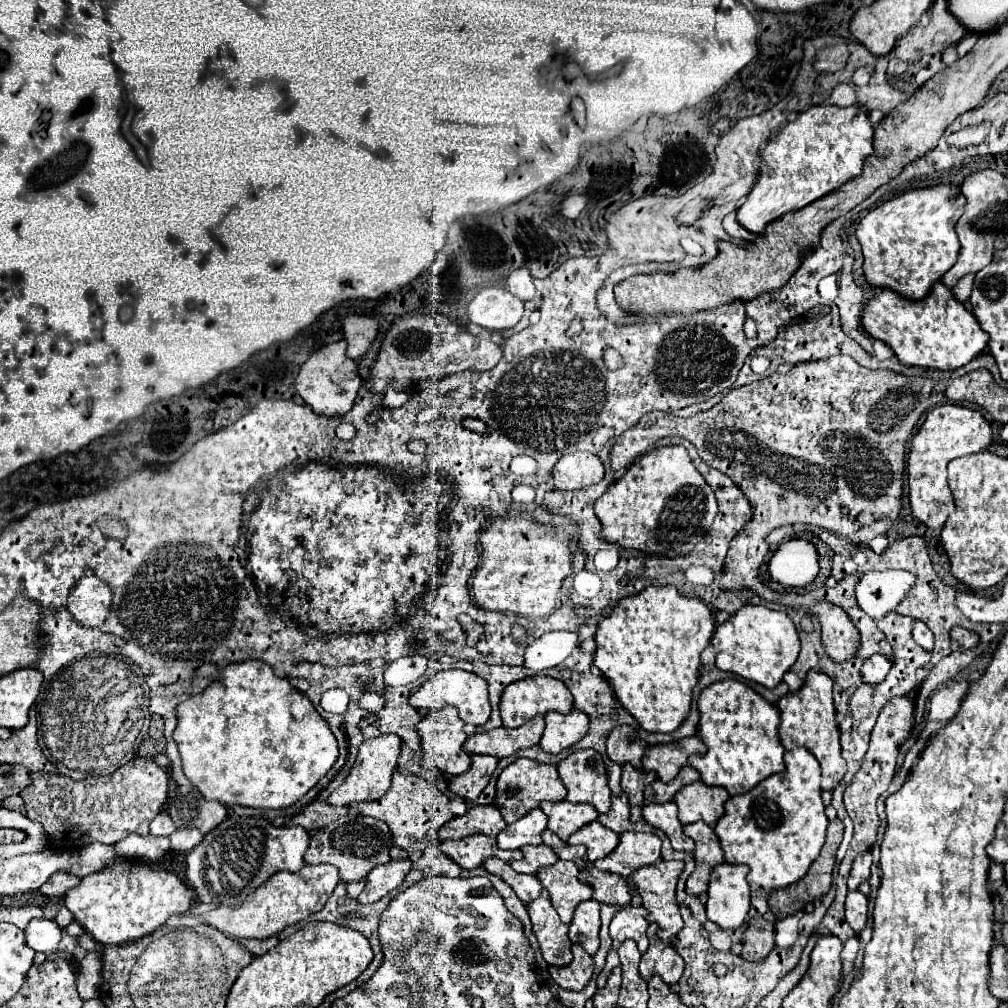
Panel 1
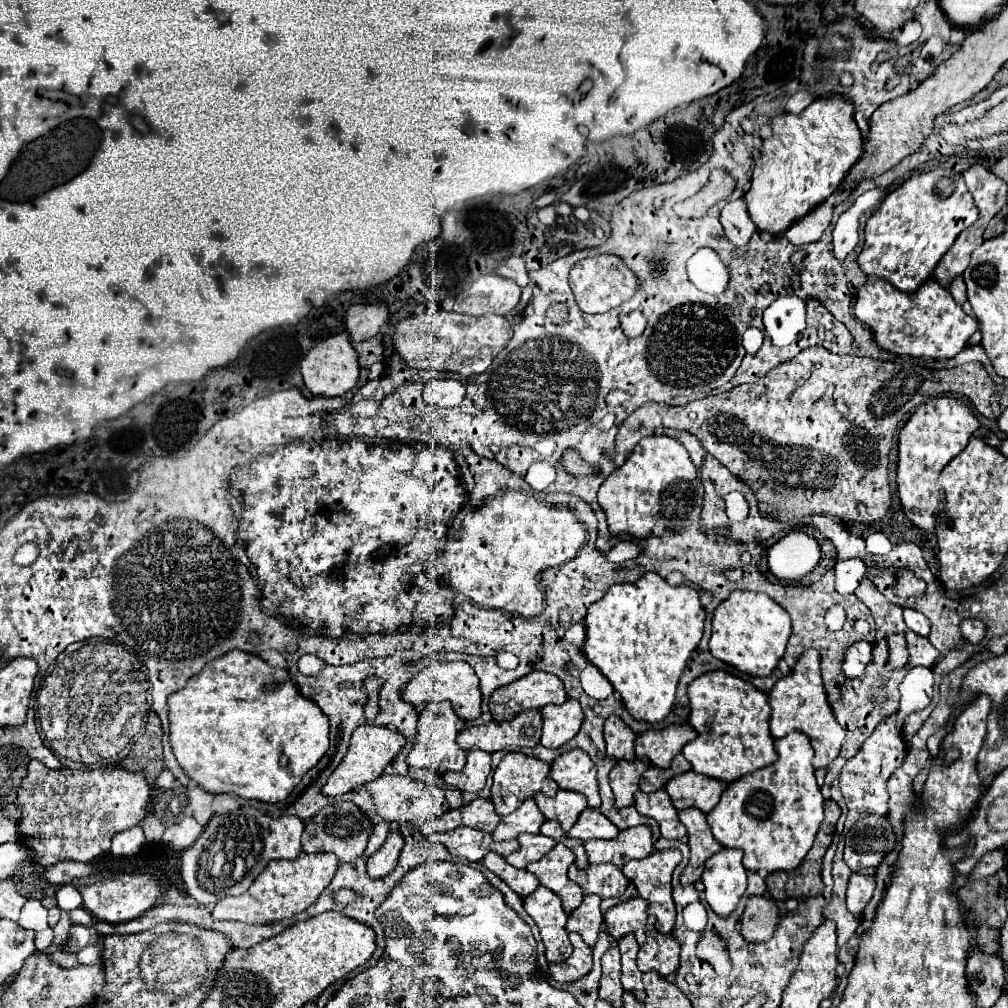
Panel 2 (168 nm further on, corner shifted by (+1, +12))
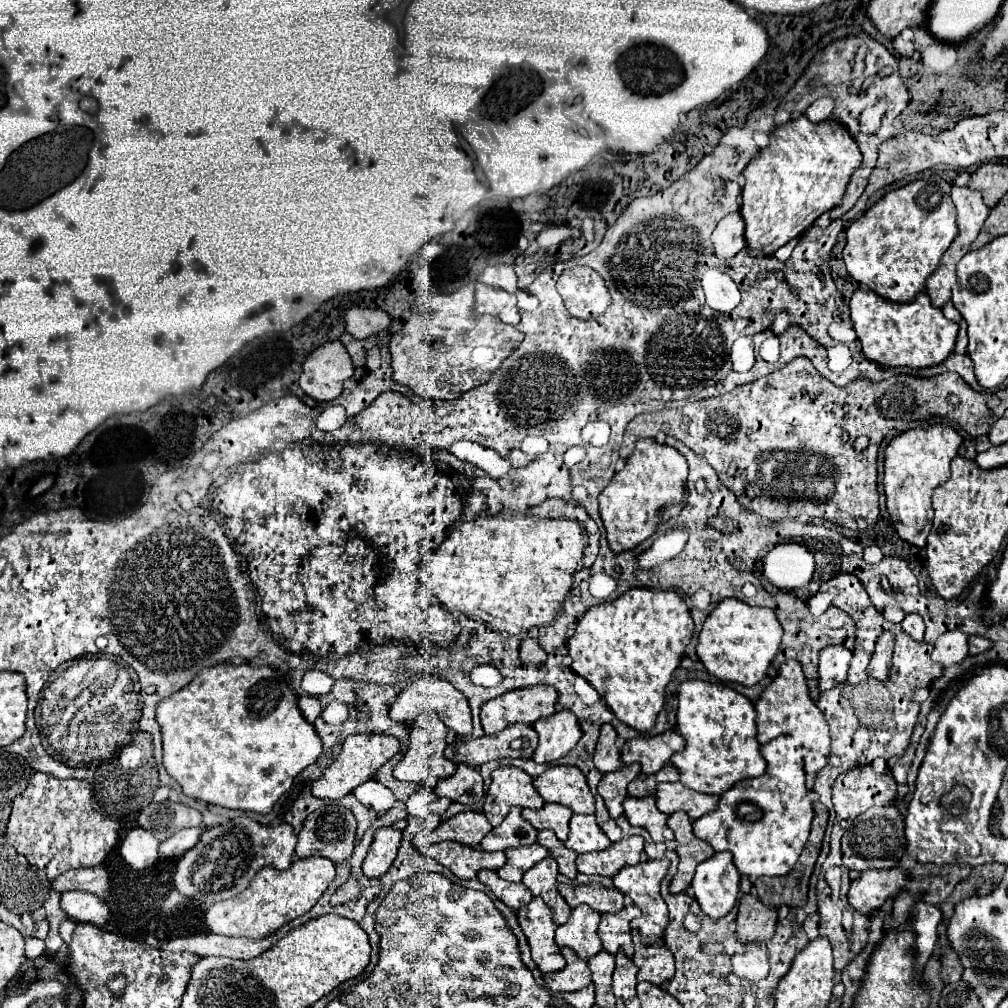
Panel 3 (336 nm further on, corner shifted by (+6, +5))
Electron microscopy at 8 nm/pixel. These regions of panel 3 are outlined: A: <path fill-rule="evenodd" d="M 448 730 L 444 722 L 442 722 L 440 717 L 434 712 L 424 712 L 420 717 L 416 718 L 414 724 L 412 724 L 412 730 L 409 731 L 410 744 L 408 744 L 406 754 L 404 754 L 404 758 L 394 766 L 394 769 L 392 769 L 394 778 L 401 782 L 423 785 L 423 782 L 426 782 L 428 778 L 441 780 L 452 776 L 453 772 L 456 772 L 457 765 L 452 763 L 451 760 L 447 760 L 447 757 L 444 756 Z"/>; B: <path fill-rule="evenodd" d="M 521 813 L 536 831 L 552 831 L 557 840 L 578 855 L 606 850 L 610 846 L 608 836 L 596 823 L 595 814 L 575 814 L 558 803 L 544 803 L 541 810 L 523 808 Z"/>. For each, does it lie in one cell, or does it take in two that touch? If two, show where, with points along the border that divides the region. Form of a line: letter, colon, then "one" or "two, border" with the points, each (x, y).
A: one
B: two, border (573, 813), (568, 821), (568, 835), (562, 842)

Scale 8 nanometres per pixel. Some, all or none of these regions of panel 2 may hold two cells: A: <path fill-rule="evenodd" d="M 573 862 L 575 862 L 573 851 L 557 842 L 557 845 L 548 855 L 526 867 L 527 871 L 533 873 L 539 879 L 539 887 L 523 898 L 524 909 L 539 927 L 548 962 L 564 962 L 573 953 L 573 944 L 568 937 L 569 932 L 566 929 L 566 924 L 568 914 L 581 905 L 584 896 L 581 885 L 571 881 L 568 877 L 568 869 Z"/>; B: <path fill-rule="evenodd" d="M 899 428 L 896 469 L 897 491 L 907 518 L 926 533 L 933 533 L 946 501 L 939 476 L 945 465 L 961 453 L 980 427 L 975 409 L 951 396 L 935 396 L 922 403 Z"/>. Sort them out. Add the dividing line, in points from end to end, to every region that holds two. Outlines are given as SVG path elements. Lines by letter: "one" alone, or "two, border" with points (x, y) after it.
A: two, border (539, 884), (543, 884), (558, 896), (562, 908), (567, 914)
B: one

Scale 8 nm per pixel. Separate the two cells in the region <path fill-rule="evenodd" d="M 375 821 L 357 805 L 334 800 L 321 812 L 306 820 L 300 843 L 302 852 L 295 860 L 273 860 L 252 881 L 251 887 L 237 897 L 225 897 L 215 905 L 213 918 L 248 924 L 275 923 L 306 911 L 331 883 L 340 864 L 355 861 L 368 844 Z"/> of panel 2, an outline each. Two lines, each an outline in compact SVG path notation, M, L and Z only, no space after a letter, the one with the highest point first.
M334 800L313 816L312 820L305 821L300 837L302 852L307 854L330 852L336 855L340 864L353 862L364 853L369 836L373 833L374 824L375 821L369 819L354 803Z
M301 852L295 860L273 860L265 870L252 881L251 887L237 897L225 897L215 905L213 918L248 924L275 923L292 915L306 911L317 901L323 890L331 883L340 866L335 854Z

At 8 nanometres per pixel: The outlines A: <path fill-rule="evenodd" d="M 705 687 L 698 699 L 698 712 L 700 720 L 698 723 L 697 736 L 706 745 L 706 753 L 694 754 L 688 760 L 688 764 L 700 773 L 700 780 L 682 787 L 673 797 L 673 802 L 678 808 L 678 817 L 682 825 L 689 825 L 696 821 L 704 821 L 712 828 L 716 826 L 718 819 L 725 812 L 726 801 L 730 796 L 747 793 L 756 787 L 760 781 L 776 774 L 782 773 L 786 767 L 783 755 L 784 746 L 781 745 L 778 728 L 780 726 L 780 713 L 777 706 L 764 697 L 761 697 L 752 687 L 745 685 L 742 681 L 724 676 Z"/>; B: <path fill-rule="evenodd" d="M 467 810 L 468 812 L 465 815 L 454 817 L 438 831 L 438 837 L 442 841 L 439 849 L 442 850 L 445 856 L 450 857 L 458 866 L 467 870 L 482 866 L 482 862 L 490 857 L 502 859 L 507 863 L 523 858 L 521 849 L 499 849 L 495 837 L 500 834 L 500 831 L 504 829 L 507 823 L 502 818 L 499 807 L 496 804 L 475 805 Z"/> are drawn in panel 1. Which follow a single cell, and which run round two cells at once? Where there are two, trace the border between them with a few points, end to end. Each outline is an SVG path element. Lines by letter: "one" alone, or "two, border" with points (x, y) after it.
A: two, border (700, 780), (707, 784), (719, 785), (731, 795)
B: two, border (494, 838), (485, 834), (474, 833), (461, 838), (442, 841)

